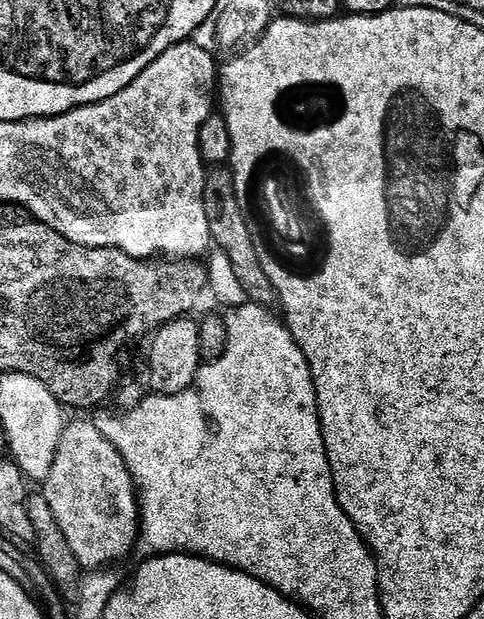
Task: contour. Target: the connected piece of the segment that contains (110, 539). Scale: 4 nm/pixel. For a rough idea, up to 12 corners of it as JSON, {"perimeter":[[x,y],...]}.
{"perimeter":[[69,423],[46,502],[84,570],[138,544],[136,485],[96,428]]}

